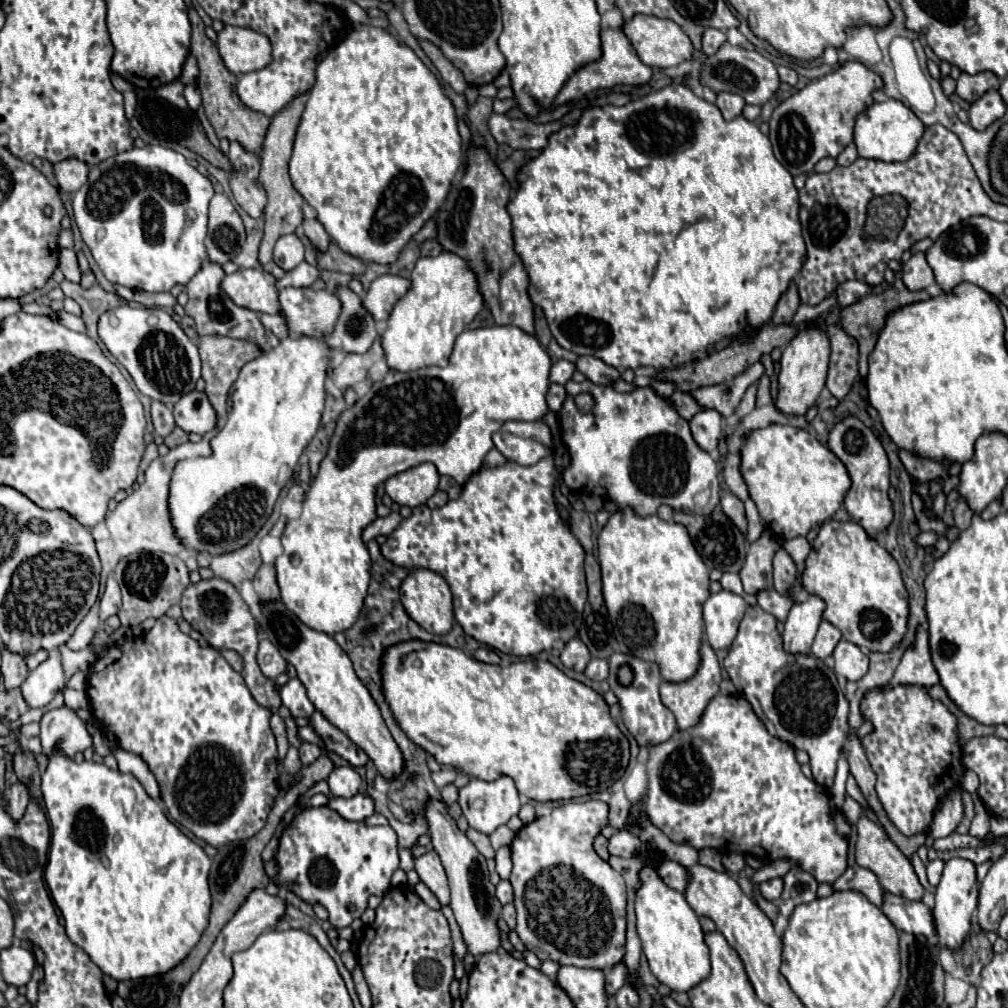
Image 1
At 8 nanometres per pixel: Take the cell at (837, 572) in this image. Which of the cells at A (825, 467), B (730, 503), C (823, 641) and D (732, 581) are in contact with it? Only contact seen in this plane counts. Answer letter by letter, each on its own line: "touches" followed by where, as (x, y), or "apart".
A: touches (823, 523)
B: apart
C: touches (834, 626)
D: apart

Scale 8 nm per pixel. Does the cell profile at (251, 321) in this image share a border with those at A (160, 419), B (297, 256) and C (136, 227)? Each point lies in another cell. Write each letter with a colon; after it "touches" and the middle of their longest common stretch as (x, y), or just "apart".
A: apart
B: apart
C: touches (196, 272)

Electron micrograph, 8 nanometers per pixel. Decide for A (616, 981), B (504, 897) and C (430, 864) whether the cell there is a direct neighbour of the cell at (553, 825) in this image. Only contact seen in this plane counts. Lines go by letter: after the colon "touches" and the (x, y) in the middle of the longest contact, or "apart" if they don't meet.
A: touches (614, 966)
B: touches (512, 889)
C: apart

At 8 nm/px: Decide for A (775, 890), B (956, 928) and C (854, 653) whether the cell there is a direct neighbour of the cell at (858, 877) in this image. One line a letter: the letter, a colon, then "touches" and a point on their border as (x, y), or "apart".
A: apart
B: apart
C: apart

